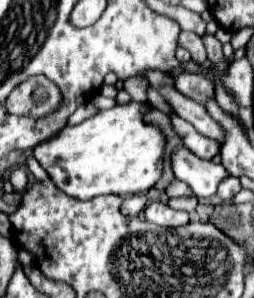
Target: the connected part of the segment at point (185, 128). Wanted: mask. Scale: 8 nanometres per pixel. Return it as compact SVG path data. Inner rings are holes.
M171 112L169 118L171 118L171 124L173 124L173 130L179 134L179 138L183 140L183 144L189 150L193 150L193 154L197 154L203 160L211 160L215 154L219 154L221 146L217 146L217 142L213 142L213 140L197 134L197 130L189 122L185 122L183 118L179 118L175 112Z

